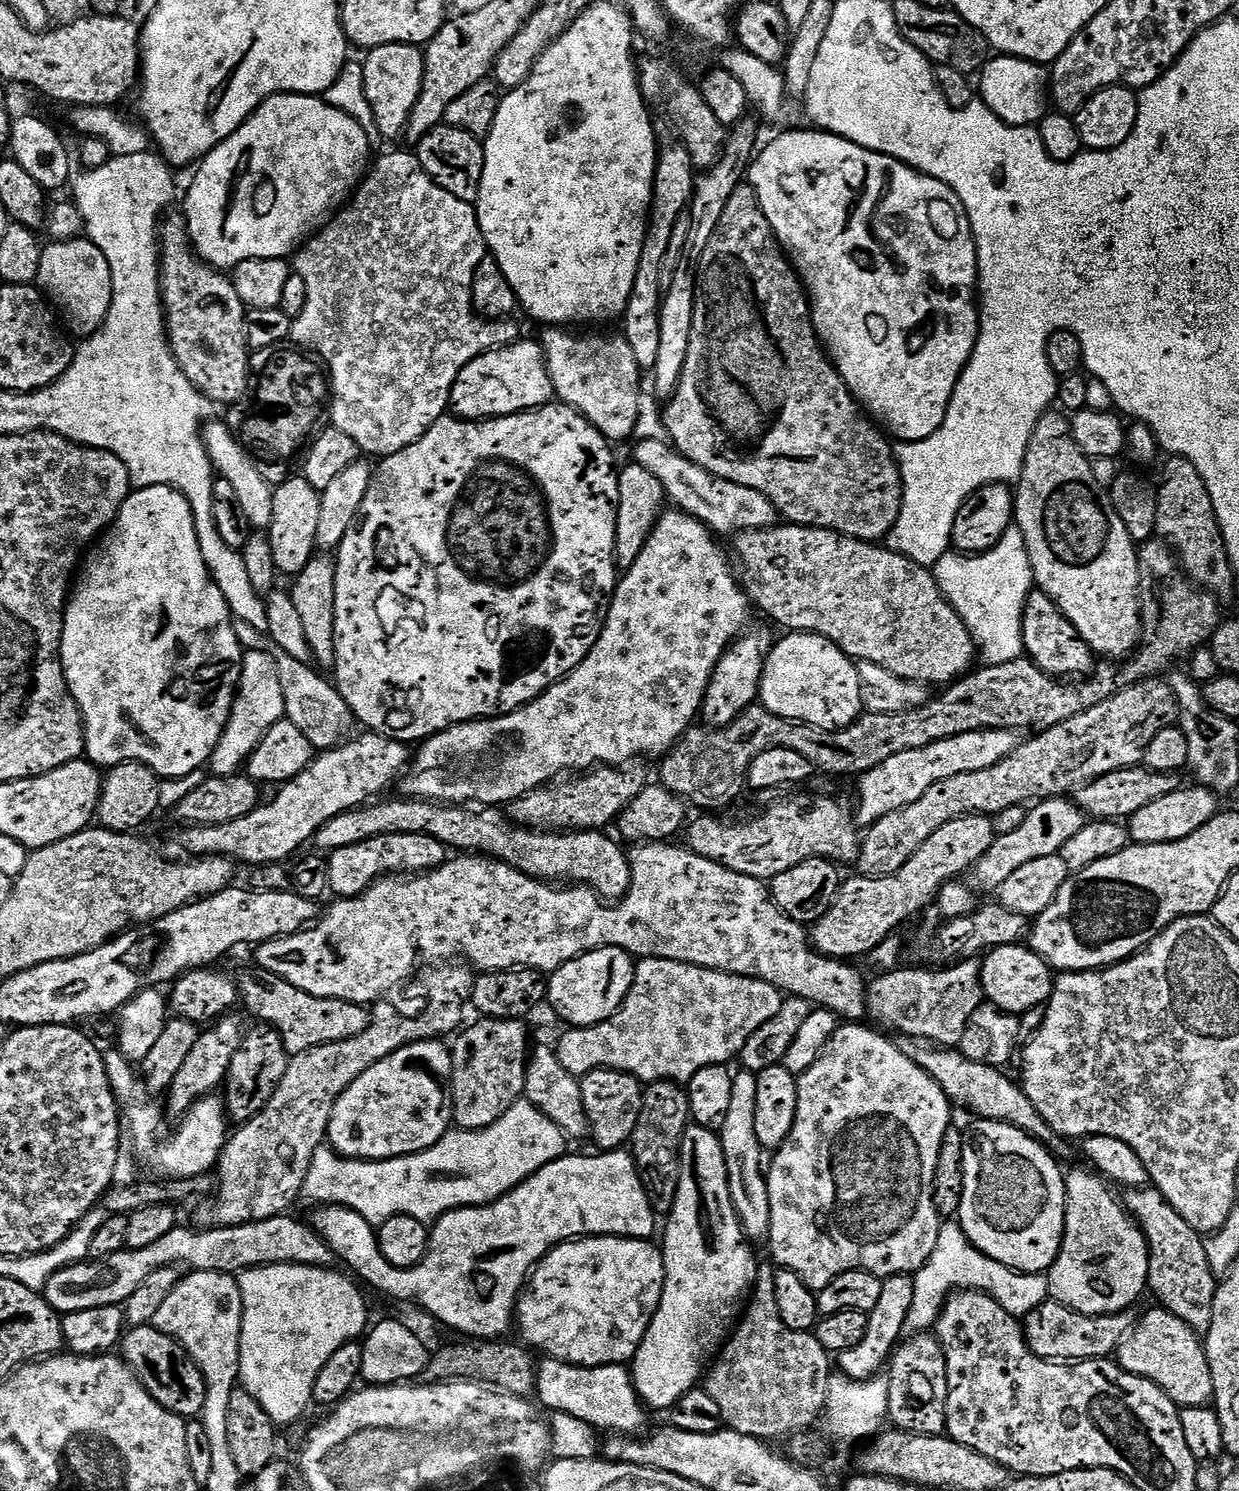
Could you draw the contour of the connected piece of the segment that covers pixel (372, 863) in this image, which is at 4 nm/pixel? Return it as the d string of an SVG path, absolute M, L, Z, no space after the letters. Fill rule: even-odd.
M390 834L375 836L366 842L358 842L354 846L346 846L342 850L331 853L327 857L330 870L328 887L336 898L361 896L371 884L393 874L424 874L433 868L440 867L449 859L449 849L445 848L438 838L430 838L423 834Z

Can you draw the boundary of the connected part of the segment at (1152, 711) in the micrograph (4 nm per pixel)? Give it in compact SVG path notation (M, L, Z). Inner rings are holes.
M1153 678L1139 680L1137 684L1121 687L1119 692L1114 693L1106 702L1098 702L1098 706L1090 706L1082 714L1070 718L1053 728L1046 728L1035 733L1033 740L1017 743L1016 749L998 766L986 766L986 770L978 770L970 774L954 774L954 778L942 778L942 782L934 782L918 802L910 802L905 808L894 810L882 818L875 820L863 833L860 843L860 853L856 859L854 868L862 876L889 876L906 862L914 854L918 854L918 846L935 834L946 822L954 822L954 818L963 816L990 816L999 817L999 812L1008 812L1019 804L1031 805L1041 800L1053 800L1055 796L1067 797L1075 793L1076 789L1084 784L1094 782L1106 774L1114 774L1123 768L1137 767L1143 761L1146 754L1146 746L1158 735L1158 730L1171 728L1179 721L1180 711L1176 695L1167 679Z

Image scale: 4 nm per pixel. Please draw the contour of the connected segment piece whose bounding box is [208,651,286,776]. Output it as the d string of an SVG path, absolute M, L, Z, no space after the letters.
M247 651L226 730L223 731L218 746L212 751L208 763L211 775L237 775L247 763L247 759L252 756L262 738L280 719L285 717L285 711L284 694L276 660L264 651Z

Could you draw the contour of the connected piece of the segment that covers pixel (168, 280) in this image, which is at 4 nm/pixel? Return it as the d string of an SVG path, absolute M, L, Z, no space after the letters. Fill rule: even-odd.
M180 214L170 217L169 220L167 217L160 229L160 297L164 299L164 318L168 325L168 341L172 343L172 352L176 356L178 366L186 374L186 378L190 378L192 385L213 405L232 404L228 406L236 406L236 403L244 395L245 399L250 392L250 376L248 380L248 356L250 357L250 349L246 342L246 330L244 329L246 309L242 298L238 298L238 290L234 290L231 279L223 271L213 268L212 265L197 256L195 248L192 247L191 240L188 238L188 230L184 222L184 217Z

